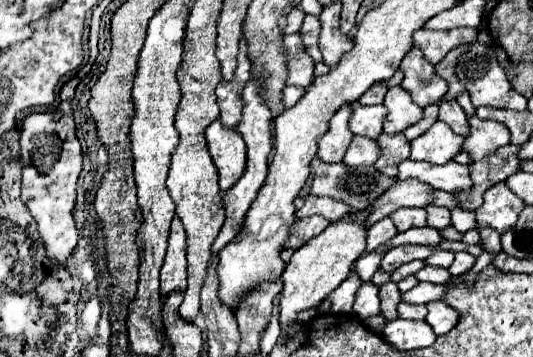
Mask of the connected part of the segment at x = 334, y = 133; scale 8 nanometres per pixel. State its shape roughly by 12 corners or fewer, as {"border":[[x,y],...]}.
{"border":[[340,108],[318,140],[322,162],[340,162],[352,140],[348,116]]}

